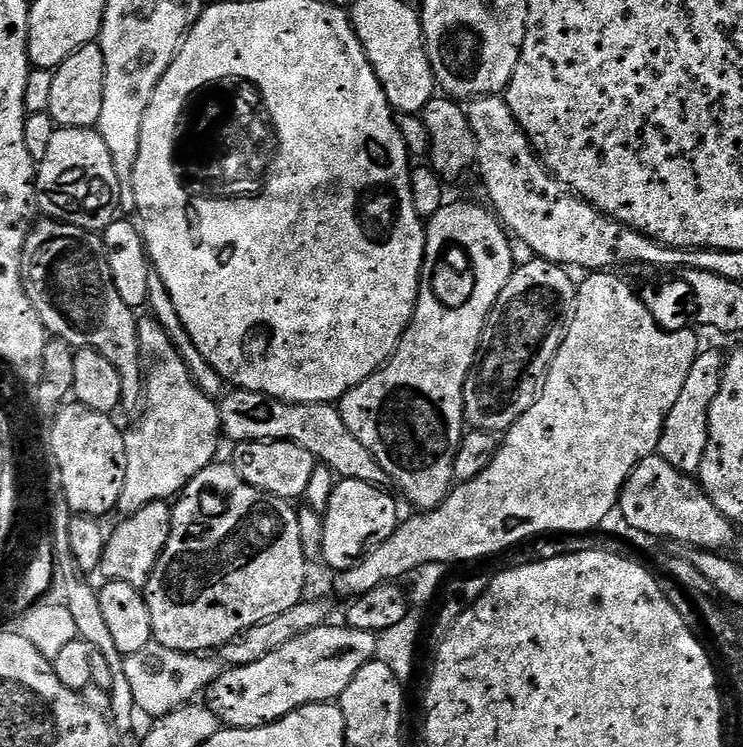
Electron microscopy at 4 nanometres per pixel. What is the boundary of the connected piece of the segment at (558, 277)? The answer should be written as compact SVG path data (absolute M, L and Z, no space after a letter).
M528 258L523 264L524 261L513 271L510 282L506 282L506 290L498 294L498 302L494 302L494 310L490 310L480 339L478 359L473 364L464 387L465 421L472 428L481 428L497 434L507 432L515 420L522 418L522 414L526 414L526 410L534 406L576 312L577 285L574 280L572 284L571 278L568 277L570 272L567 267L539 258Z

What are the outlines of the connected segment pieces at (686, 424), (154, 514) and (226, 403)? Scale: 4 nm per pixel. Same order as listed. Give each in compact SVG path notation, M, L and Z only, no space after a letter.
M701 350L696 353L694 366L690 366L690 375L686 377L686 383L678 394L678 402L664 423L662 438L658 455L674 470L689 474L699 473L702 466L702 454L706 454L706 442L708 441L708 427L710 426L710 405L714 398L718 398L718 390L722 386L722 374L726 363L725 353L707 352Z
M155 500L142 510L124 516L121 524L113 532L107 533L104 542L104 553L98 567L104 580L130 582L130 586L144 589L148 585L150 574L166 546L166 538L170 538L172 529L172 504L163 500Z
M245 388L229 391L219 401L220 426L225 437L232 442L263 442L266 440L288 440L291 444L302 446L302 450L310 450L310 454L321 464L328 467L340 480L357 480L367 484L381 486L389 483L386 470L378 466L378 458L350 434L346 422L342 422L342 414L336 404L287 404L285 400L275 400L266 394L251 392Z

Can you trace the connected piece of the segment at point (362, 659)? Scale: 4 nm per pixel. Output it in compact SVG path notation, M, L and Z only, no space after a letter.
M327 622L250 665L232 666L221 671L206 691L206 703L221 725L261 728L307 704L339 701L342 690L350 686L354 674L376 659L377 633L337 624Z

